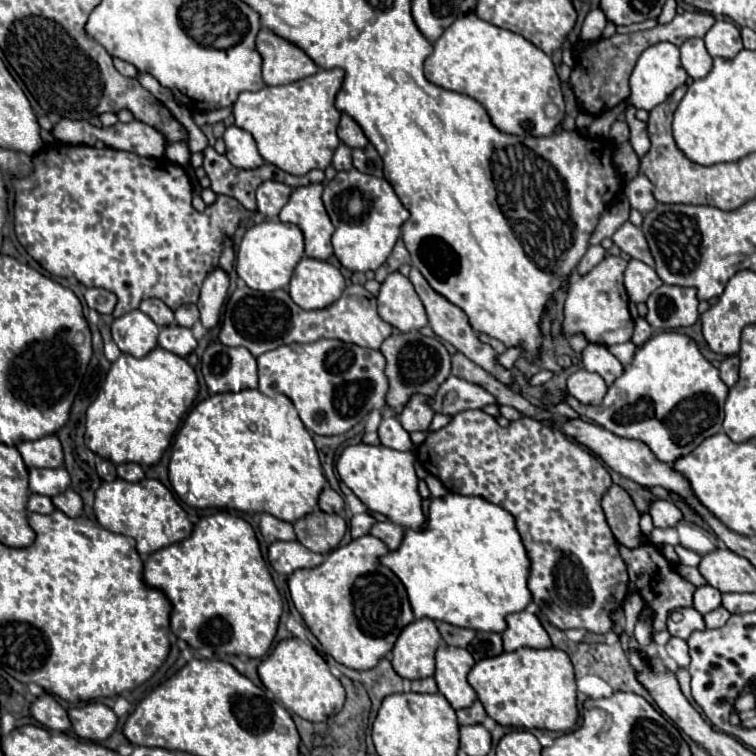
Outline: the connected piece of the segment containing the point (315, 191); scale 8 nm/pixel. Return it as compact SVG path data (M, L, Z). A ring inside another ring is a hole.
M308 184L292 190L292 196L278 218L296 224L304 232L306 254L310 258L326 260L332 254L330 236L334 226L322 204L322 184Z

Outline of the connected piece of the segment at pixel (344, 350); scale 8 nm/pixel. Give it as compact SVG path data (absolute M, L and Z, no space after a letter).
M316 340L312 344L288 344L288 346L280 346L276 350L270 350L258 356L258 376L260 376L258 390L266 396L276 396L278 392L286 394L294 402L300 414L300 420L310 432L320 434L320 436L344 434L374 408L378 410L388 408L384 402L384 396L388 390L384 364L386 360L382 358L378 350L368 350L356 344L346 344L342 340Z

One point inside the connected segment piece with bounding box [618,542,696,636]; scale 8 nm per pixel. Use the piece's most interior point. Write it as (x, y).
(662, 589)

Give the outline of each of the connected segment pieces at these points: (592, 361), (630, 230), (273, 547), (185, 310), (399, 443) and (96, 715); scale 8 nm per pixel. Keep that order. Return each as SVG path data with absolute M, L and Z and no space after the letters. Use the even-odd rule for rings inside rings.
M588 344L582 352L582 362L588 372L600 374L608 386L612 386L614 380L624 372L624 366L620 364L620 360L612 356L608 348L602 344Z
M624 222L612 236L614 244L626 252L628 256L636 258L636 260L642 260L644 264L648 266L654 266L654 260L650 256L650 250L648 250L648 244L646 244L646 238L642 234L640 228L636 228L632 222Z
M298 540L292 542L272 542L268 546L268 562L280 574L292 574L300 568L314 568L324 562L322 554L316 554L302 546Z
M184 304L174 314L176 314L176 322L180 326L186 326L186 328L190 328L200 318L200 312L198 312L196 304Z
M384 414L380 426L378 426L380 442L392 450L414 450L414 444L408 436L408 432L402 428L400 420L394 414Z
M88 702L84 706L70 708L68 716L72 722L72 730L82 740L92 740L92 742L106 740L118 722L116 714L102 702Z

